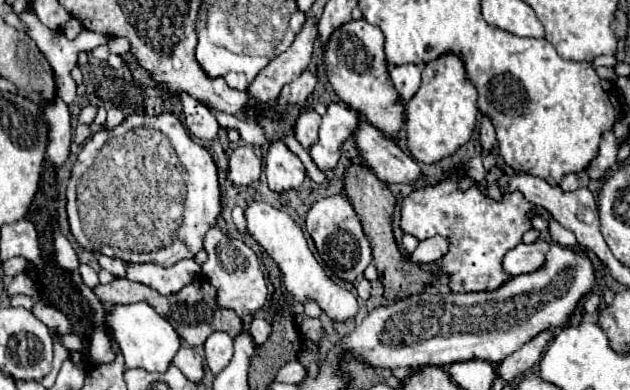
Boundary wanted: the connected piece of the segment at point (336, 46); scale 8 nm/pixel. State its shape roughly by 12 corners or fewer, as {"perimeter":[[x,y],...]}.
{"perimeter":[[363,18],[333,30],[327,80],[385,134],[403,128],[383,34]]}

